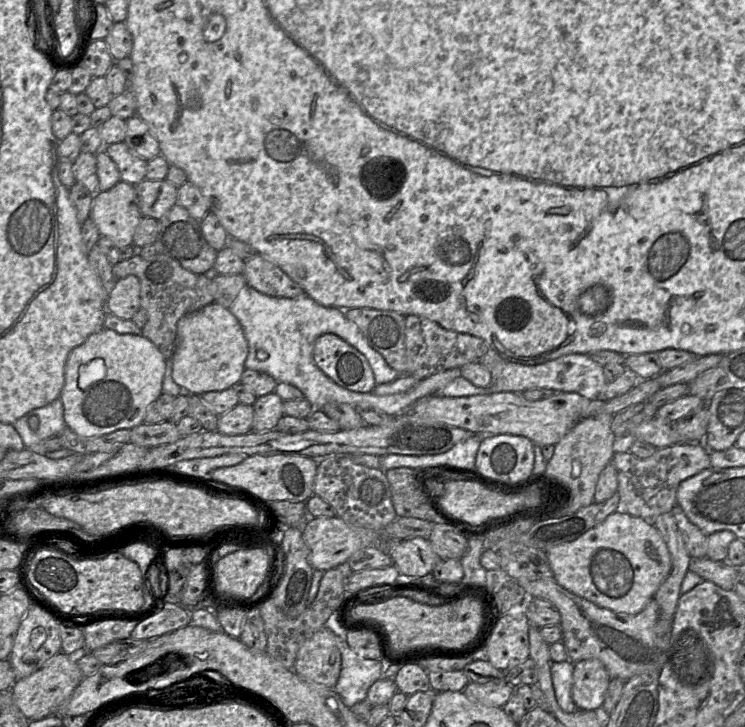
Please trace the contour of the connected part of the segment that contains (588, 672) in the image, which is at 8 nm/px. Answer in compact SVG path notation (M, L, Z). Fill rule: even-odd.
M595 658L574 663L572 699L577 709L602 708L611 677L601 661Z

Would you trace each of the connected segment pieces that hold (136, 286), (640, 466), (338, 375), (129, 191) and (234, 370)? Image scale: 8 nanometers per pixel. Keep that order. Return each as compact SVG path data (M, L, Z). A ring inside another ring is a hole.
M129 275L117 279L107 299L107 312L124 320L131 320L140 309L140 282Z
M679 443L656 449L649 458L641 459L627 450L618 450L611 463L616 469L620 508L626 513L650 521L664 513L671 513L677 504L680 483L711 466L710 451L703 443Z
M335 334L316 339L313 360L327 377L347 390L367 393L376 385L365 356Z
M121 180L111 189L95 193L90 218L96 224L100 236L110 238L119 248L134 246L133 236L142 218L136 204L135 185Z
M213 302L178 321L172 378L191 395L222 391L240 382L247 355L248 343L240 323L229 309Z

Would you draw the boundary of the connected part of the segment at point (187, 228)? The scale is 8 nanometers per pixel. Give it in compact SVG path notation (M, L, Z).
M175 204L158 223L159 232L154 242L157 253L174 259L184 269L195 274L204 274L214 266L217 251L205 240L201 221L194 219L184 207Z

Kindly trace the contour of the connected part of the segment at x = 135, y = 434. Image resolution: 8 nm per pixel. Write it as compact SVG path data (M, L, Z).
M171 421L155 424L141 423L131 428L130 443L145 448L176 442L181 437L177 426Z

